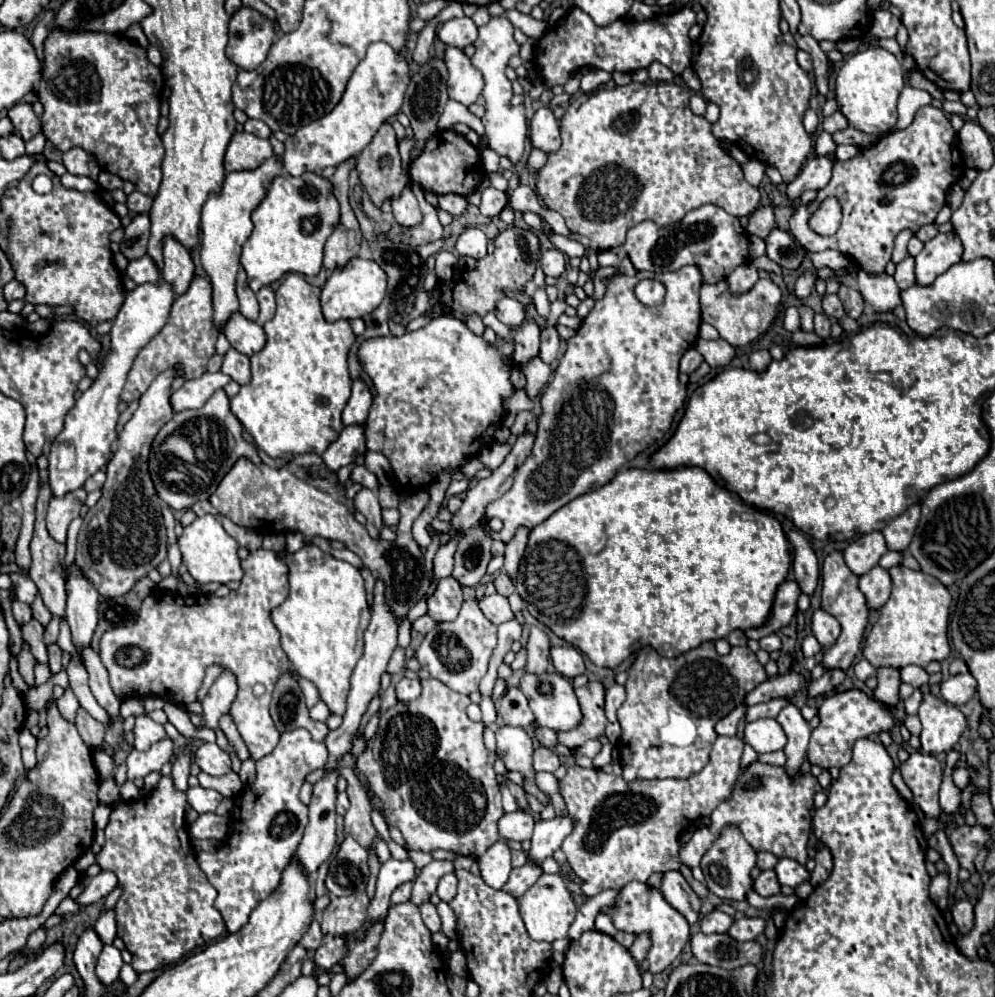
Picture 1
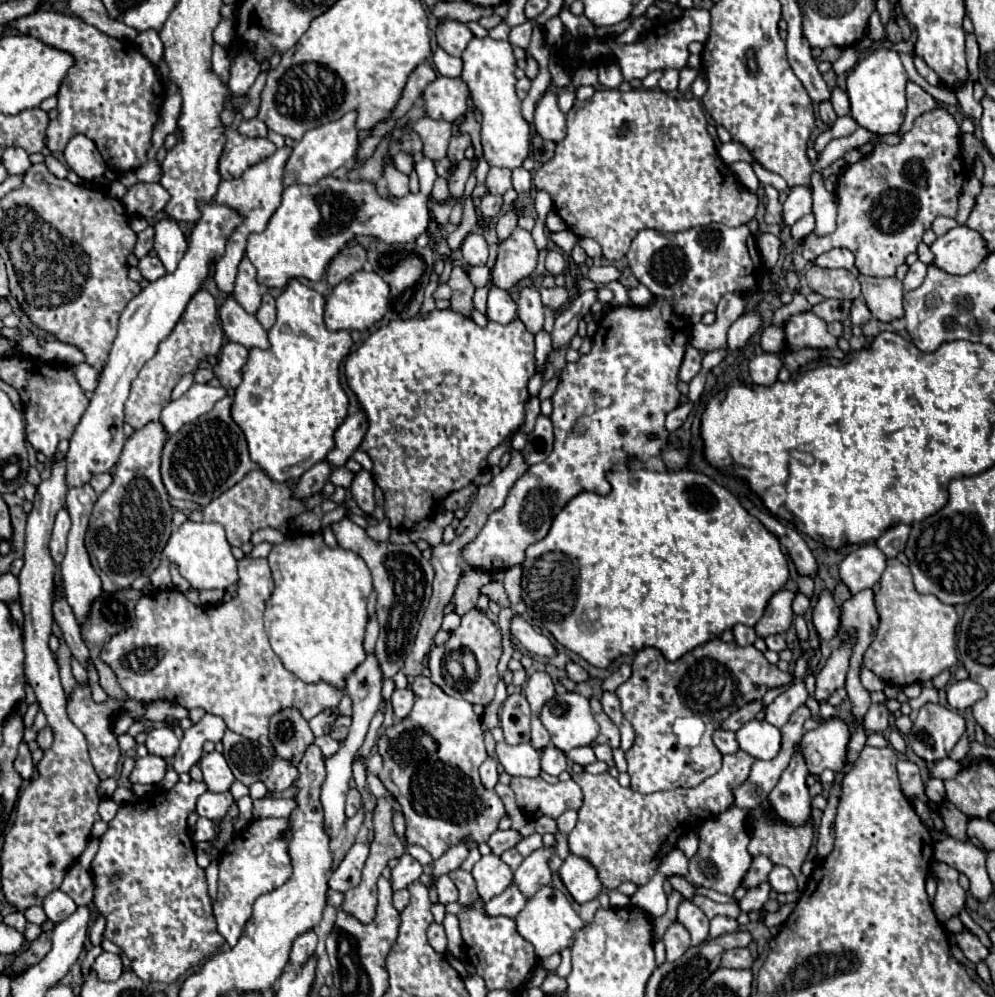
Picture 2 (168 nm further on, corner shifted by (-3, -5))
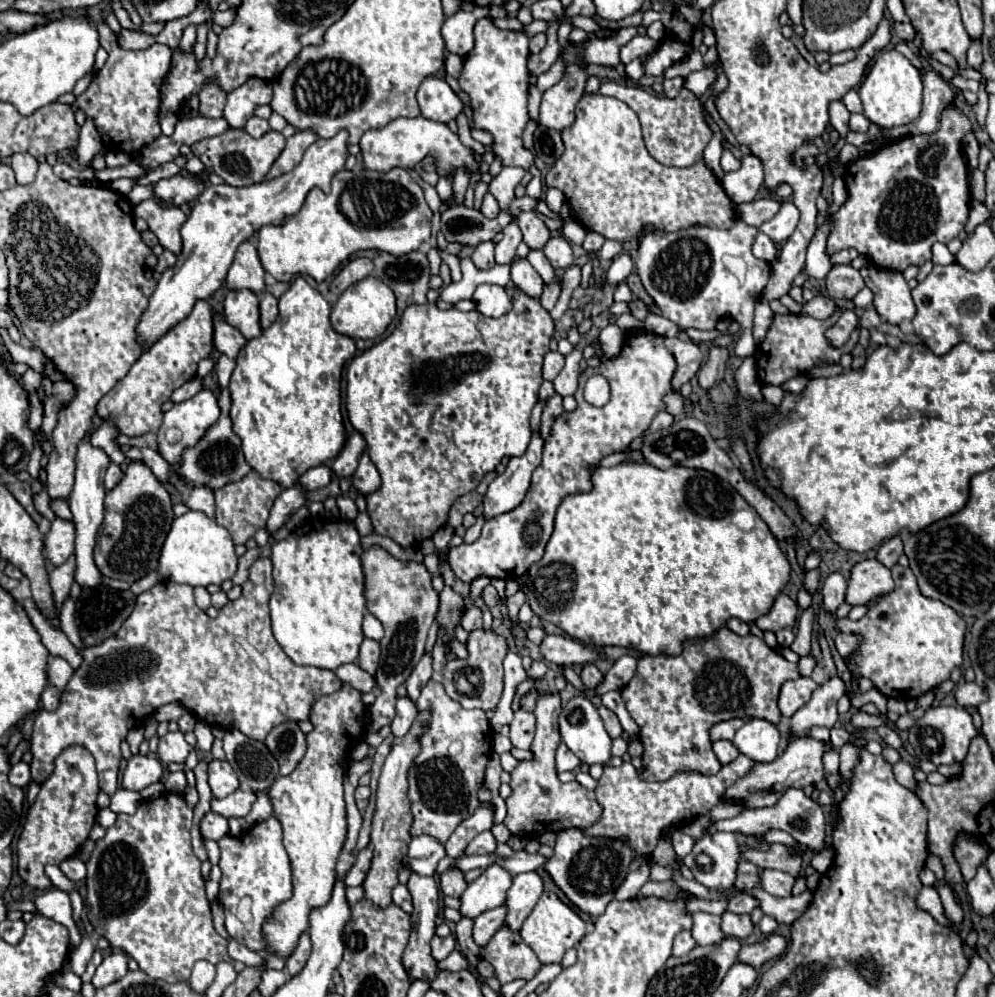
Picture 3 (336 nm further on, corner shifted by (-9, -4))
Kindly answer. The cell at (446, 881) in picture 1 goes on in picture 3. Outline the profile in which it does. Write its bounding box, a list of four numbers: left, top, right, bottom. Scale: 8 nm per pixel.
[440,869,466,897]

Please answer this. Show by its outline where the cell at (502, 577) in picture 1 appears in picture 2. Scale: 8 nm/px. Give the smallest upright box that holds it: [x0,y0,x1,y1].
[480,582,510,606]

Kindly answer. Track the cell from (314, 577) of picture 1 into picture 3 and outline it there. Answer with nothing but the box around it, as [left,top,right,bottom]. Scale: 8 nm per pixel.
[270,519,366,671]

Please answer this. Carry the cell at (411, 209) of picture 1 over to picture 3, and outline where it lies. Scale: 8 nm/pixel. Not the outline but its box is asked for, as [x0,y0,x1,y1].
[258,167,432,283]

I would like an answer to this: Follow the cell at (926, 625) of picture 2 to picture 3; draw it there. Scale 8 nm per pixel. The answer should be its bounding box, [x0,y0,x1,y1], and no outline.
[836,565,966,701]

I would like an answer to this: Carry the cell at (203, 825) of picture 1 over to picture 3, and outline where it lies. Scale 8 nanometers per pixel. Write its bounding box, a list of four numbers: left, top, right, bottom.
[200,811,228,841]

